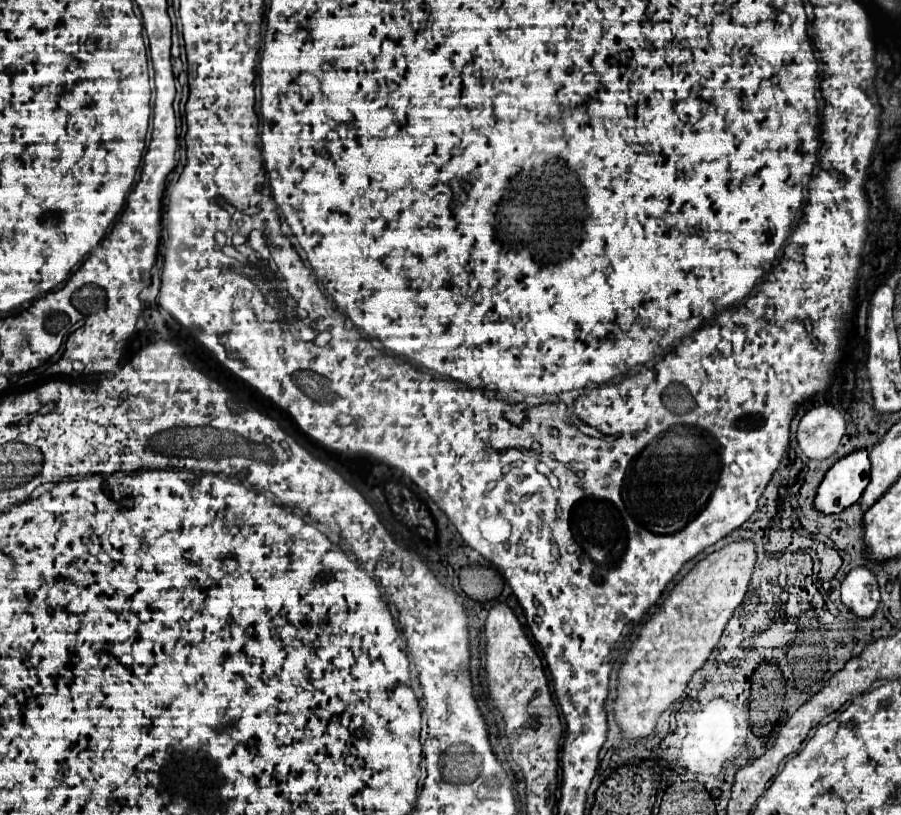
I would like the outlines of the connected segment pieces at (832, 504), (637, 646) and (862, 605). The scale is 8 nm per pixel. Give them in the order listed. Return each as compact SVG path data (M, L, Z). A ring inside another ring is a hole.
M867 450L841 458L823 478L815 492L813 508L821 514L837 514L855 504L869 484Z
M749 540L733 542L709 554L691 568L671 590L661 610L647 620L619 668L613 712L623 740L639 742L649 738L655 732L659 716L683 696L691 676L703 668L735 608L743 602L753 566L755 544Z
M859 566L841 582L841 602L857 616L871 618L879 604L879 586L873 572Z

